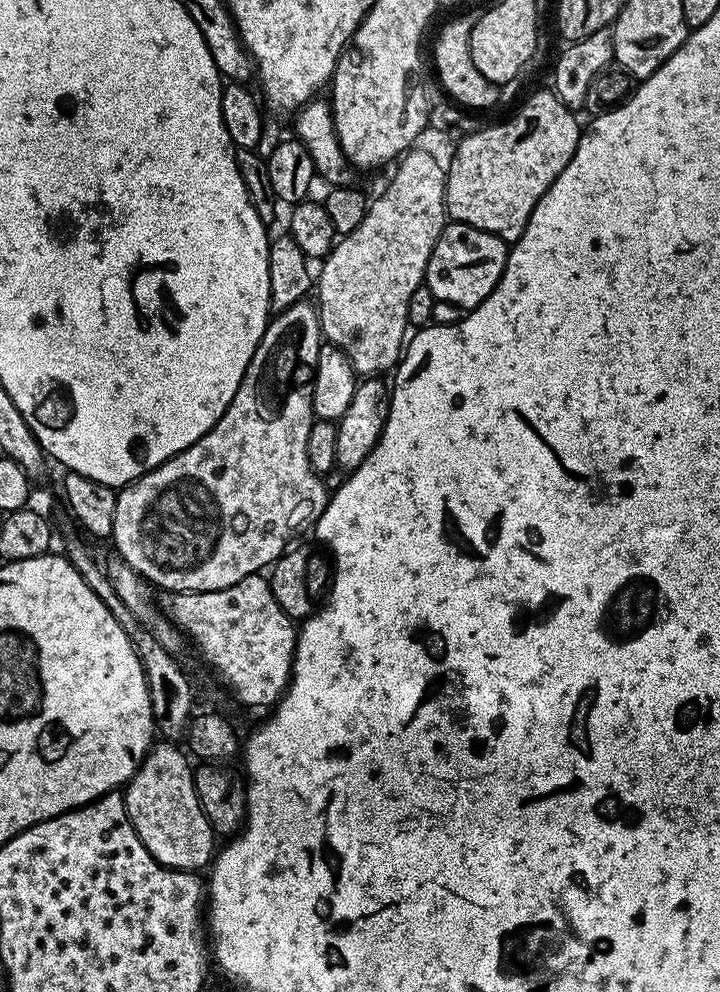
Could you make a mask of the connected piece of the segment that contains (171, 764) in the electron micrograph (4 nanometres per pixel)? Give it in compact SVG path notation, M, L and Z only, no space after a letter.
M156 742L149 748L144 756L144 761L137 768L131 780L123 789L124 805L128 811L130 822L146 850L159 864L165 864L167 868L179 868L181 870L200 870L213 859L214 833L212 823L206 818L202 806L198 802L198 794L194 786L194 768L188 765L189 757L183 747L172 742Z

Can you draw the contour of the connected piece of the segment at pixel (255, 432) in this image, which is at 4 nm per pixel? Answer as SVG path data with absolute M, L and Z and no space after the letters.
M302 299L285 312L277 312L268 321L268 329L262 334L258 346L254 350L254 358L250 358L250 366L246 366L246 374L222 418L198 442L194 442L185 452L171 456L164 464L159 464L144 476L139 476L130 484L125 484L119 489L114 510L114 526L112 527L111 543L116 543L120 551L119 559L129 564L132 569L144 577L149 585L157 589L165 588L165 593L174 592L213 592L234 586L247 576L255 576L261 570L275 564L278 557L283 556L289 547L288 539L295 528L300 528L304 523L320 516L330 499L329 489L324 489L321 473L315 472L308 464L306 454L306 440L310 438L310 426L314 419L312 414L312 395L314 394L314 378L318 366L318 354L322 343L320 331L320 314L315 303L308 304L307 299Z

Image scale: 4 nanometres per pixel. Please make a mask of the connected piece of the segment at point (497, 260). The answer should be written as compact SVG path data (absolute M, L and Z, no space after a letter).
M445 223L424 271L424 284L436 301L450 302L461 310L477 308L502 278L508 249L509 245L502 238L486 230L478 230L469 224Z

